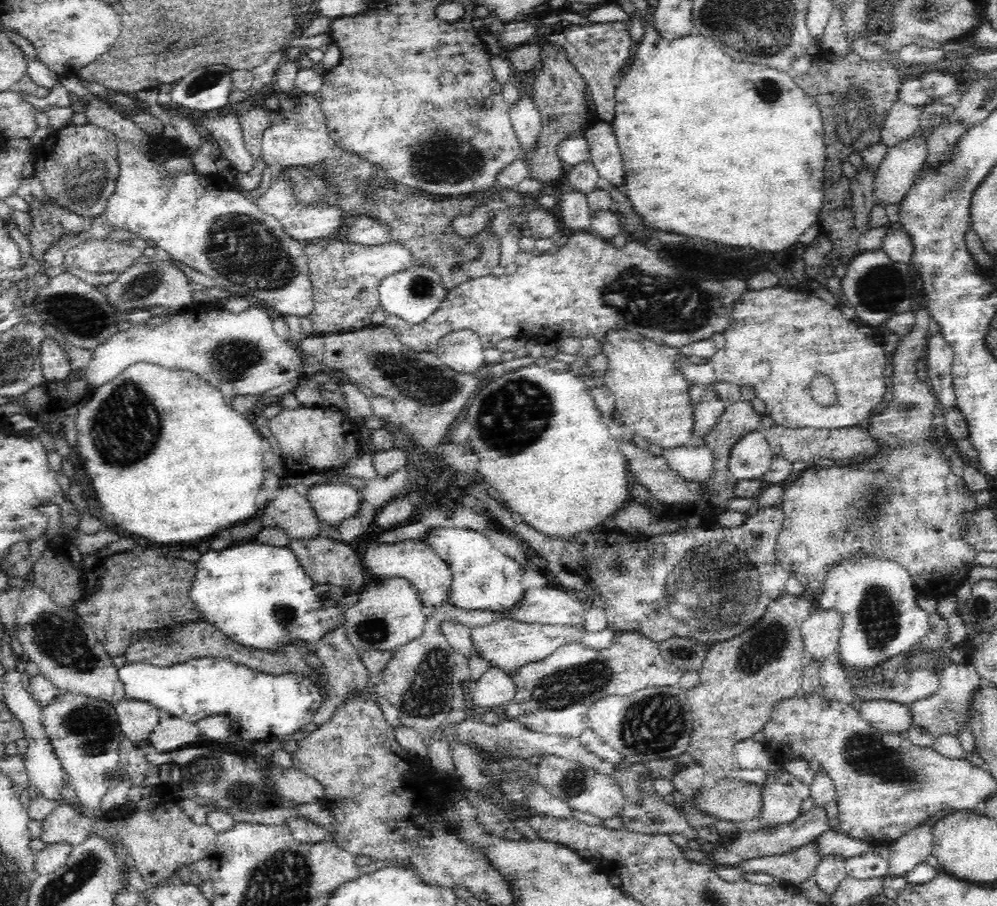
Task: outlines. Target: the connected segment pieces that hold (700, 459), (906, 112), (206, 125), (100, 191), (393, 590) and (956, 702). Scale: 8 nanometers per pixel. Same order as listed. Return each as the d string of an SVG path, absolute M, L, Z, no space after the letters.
M703 446L678 447L672 450L662 449L661 457L672 472L676 472L678 476L688 481L700 482L709 475L711 454Z
M897 101L887 112L880 130L880 140L889 148L909 140L918 130L922 108Z
M176 105L165 107L170 118L174 120L188 120L204 135L214 141L217 156L229 161L238 171L250 171L254 164L253 158L248 154L240 131L238 113L229 113L222 116L207 116L206 112L177 108Z
M92 124L67 125L46 142L33 146L32 153L32 177L41 183L46 199L52 205L82 217L100 215L106 210L120 168L116 138L112 132Z
M392 579L381 584L367 586L365 593L345 612L342 626L350 644L360 653L366 650L391 650L410 644L422 636L428 617L421 611L422 601L418 591L408 581Z
M969 660L962 663L947 662L940 672L942 675L942 689L933 697L924 701L912 703L914 724L928 731L932 736L940 732L954 733L962 729L967 718L967 701L974 688L978 688L981 677L975 666Z

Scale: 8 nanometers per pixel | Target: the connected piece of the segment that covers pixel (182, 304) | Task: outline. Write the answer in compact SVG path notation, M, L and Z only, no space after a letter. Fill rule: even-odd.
M156 255L150 257L150 262L146 264L137 263L128 268L123 274L123 280L108 284L106 292L110 303L118 307L120 312L136 307L162 305L168 312L177 314L195 306L192 301L194 296L192 281L180 268L180 264L174 262L174 259L158 260Z

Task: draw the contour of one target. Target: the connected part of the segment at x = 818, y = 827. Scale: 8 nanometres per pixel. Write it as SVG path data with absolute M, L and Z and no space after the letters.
M816 805L810 808L810 810L806 810L792 824L784 824L784 826L778 827L776 831L771 831L770 833L766 833L766 831L764 833L762 831L750 832L749 829L742 827L740 828L739 836L732 844L723 847L720 845L714 854L710 854L710 857L714 859L715 866L717 867L721 864L733 866L734 863L739 863L743 860L770 856L774 853L784 854L784 852L790 852L794 848L800 848L802 845L817 840L820 836L832 831L832 820L830 820L830 816L828 816L824 805Z

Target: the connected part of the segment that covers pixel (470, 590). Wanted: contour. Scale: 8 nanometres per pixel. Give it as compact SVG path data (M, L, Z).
M438 526L430 528L422 541L446 562L452 573L452 582L446 597L446 604L450 607L464 613L490 613L496 617L513 619L514 612L526 606L526 570L510 556L498 552L484 532L456 526Z

